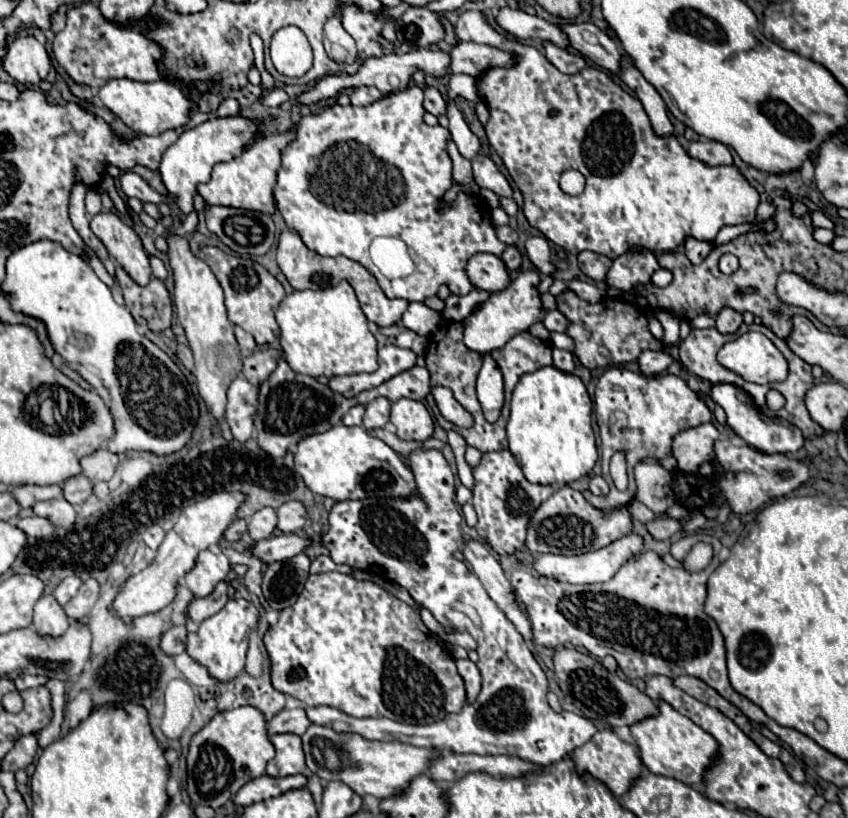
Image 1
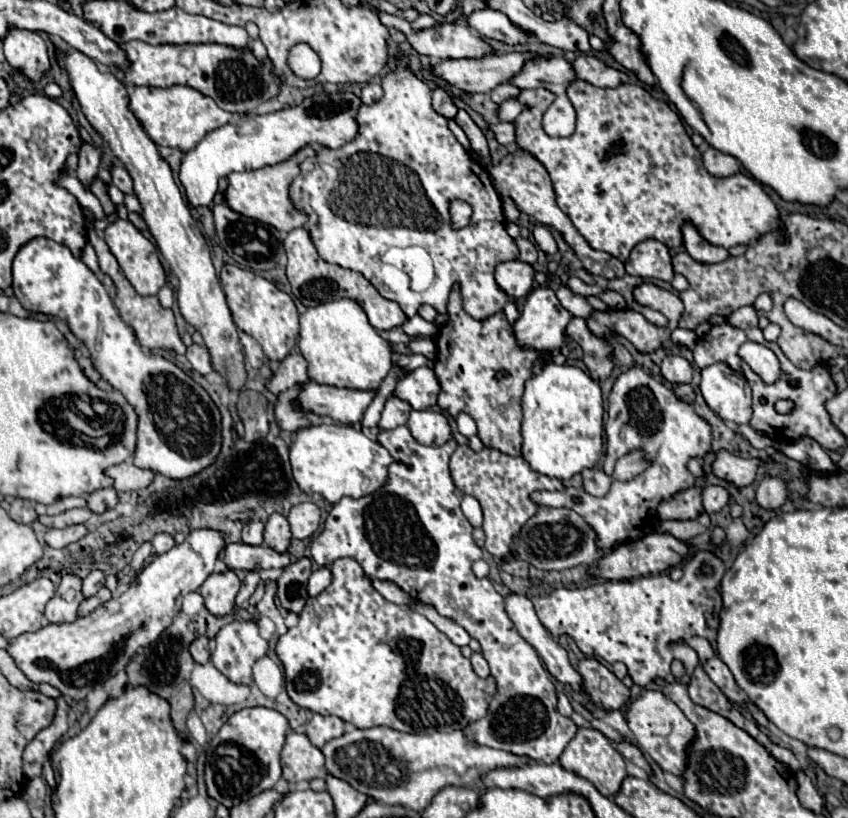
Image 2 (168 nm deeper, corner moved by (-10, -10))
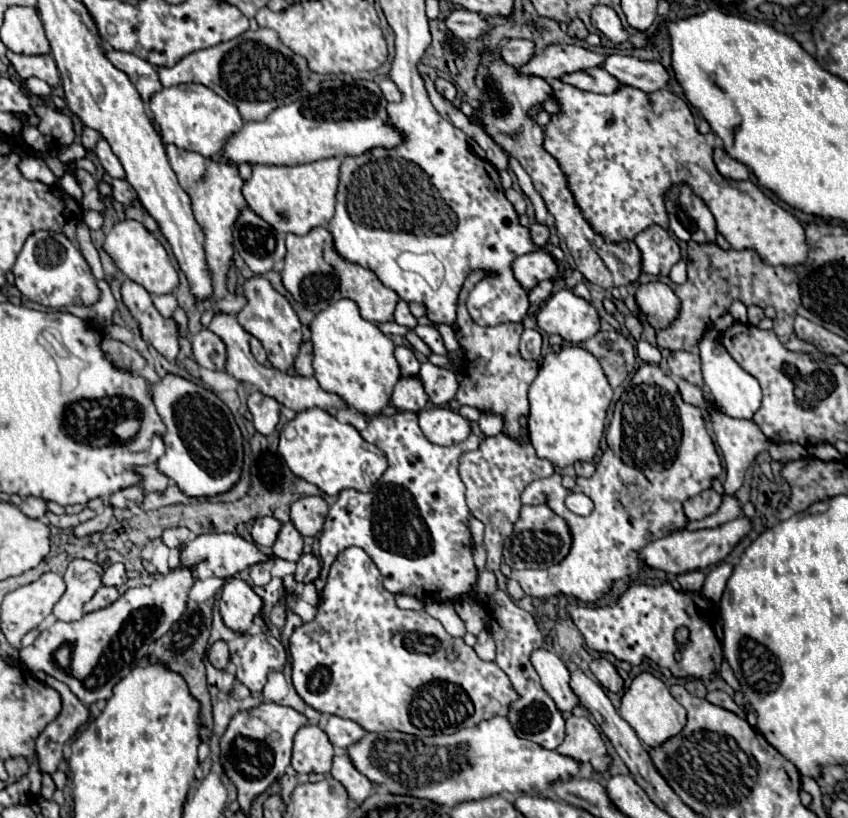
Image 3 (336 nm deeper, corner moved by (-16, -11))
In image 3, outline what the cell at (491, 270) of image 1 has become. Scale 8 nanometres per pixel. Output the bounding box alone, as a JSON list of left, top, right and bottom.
[514,249,560,291]

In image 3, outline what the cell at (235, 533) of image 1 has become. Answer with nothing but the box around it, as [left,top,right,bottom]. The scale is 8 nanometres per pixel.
[252,517,282,547]

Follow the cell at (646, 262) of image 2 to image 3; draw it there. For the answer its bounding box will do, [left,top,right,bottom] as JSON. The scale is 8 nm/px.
[634,227,682,275]

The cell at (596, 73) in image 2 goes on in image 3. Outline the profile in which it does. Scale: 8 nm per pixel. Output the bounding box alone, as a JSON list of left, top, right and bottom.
[604,55,670,91]

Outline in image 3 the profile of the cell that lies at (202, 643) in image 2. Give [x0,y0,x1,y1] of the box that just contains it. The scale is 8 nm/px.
[208,641,230,669]

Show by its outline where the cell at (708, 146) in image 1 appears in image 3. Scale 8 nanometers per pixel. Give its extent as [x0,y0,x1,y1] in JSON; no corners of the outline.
[714,147,750,181]

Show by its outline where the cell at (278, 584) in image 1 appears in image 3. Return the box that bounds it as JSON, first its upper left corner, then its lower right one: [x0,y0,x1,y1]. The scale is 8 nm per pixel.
[294,553,320,583]

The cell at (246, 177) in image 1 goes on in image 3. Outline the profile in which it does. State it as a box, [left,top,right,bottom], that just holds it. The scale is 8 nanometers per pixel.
[242,157,342,235]

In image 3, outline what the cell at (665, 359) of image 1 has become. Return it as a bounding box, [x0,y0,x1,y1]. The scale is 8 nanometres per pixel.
[668,351,712,403]

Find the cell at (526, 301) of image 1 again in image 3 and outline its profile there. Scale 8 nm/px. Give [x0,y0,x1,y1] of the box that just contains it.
[538,289,600,345]

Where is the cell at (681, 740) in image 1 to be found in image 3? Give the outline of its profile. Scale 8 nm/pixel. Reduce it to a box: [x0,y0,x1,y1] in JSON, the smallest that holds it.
[618,671,686,747]

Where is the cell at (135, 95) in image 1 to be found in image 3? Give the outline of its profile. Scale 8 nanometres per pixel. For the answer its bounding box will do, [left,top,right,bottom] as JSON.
[148,83,244,157]

